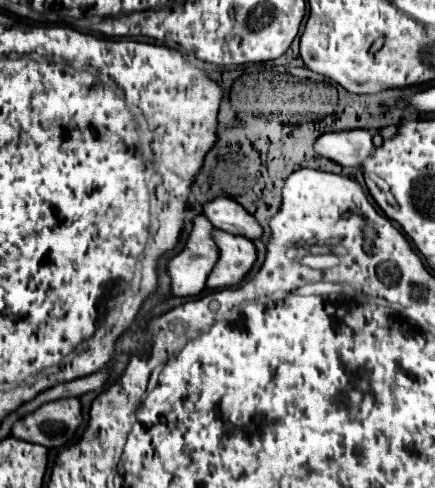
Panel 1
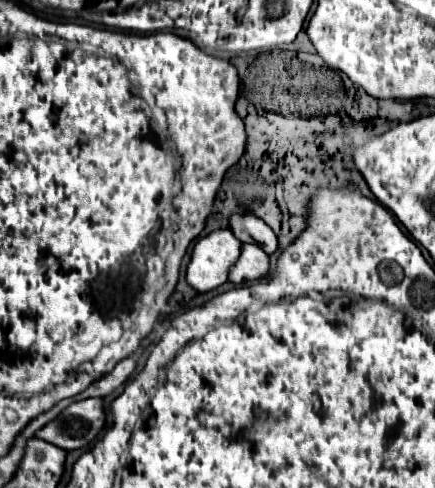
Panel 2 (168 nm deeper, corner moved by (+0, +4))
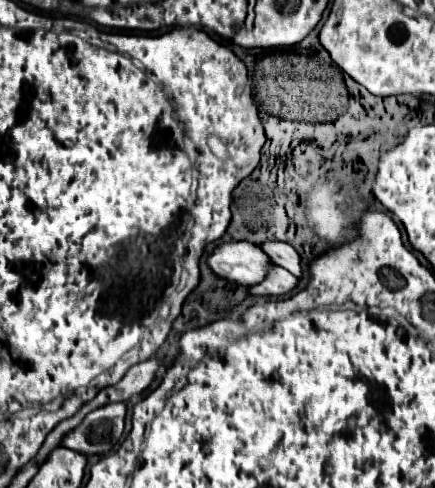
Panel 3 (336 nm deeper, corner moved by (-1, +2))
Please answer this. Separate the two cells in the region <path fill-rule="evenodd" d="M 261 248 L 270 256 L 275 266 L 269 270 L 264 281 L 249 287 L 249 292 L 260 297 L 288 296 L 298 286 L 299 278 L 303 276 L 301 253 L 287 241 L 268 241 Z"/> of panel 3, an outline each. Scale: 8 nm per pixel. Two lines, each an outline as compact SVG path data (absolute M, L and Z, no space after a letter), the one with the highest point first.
M268 241L261 246L276 266L285 268L296 278L302 278L301 253L289 242Z
M275 265L269 270L264 281L249 287L249 292L254 296L282 298L288 296L298 286L298 281L299 279L288 270Z

